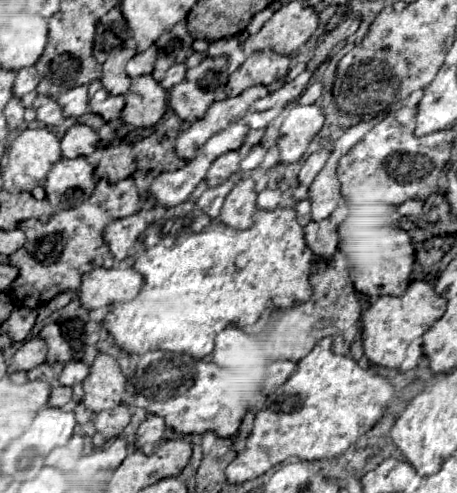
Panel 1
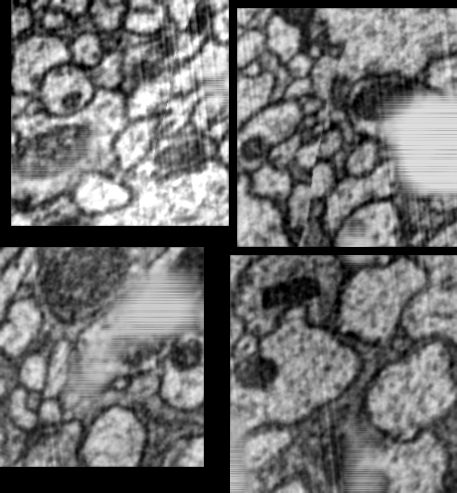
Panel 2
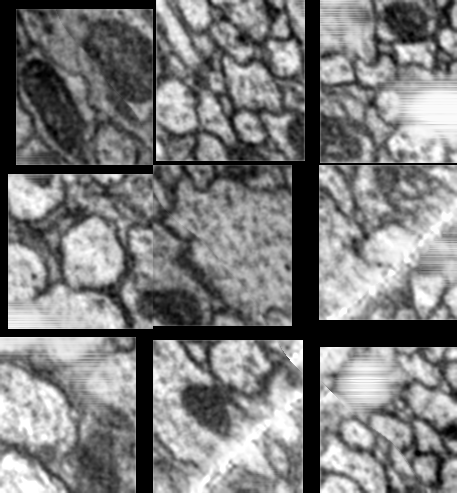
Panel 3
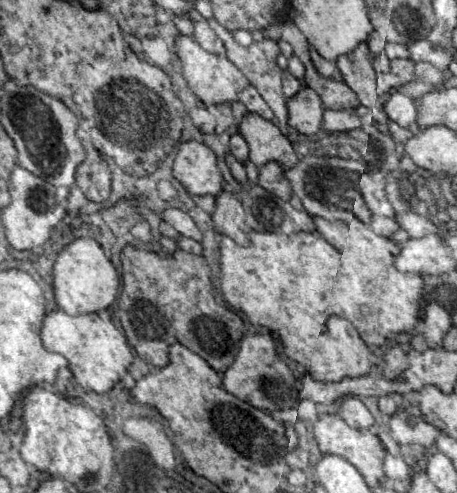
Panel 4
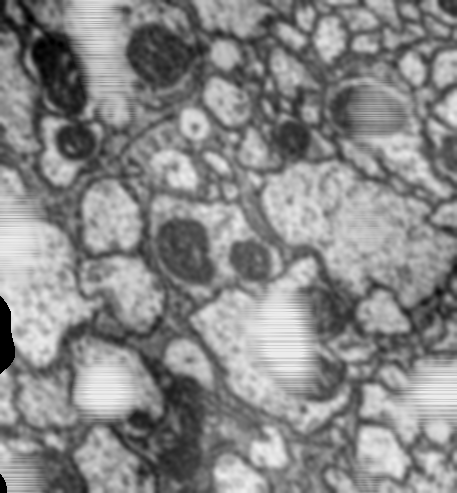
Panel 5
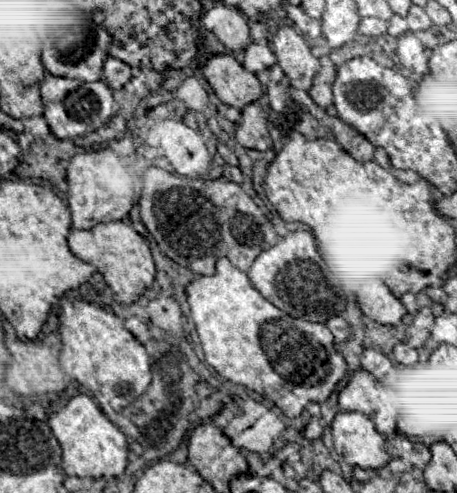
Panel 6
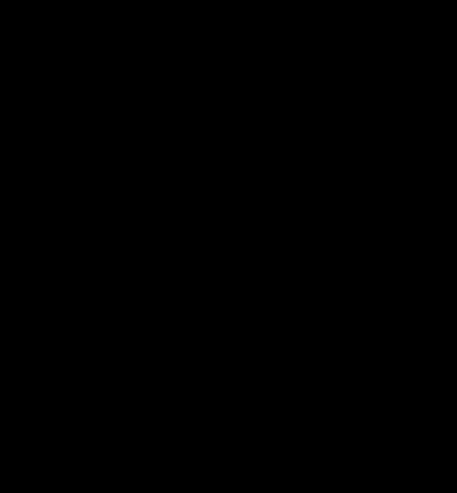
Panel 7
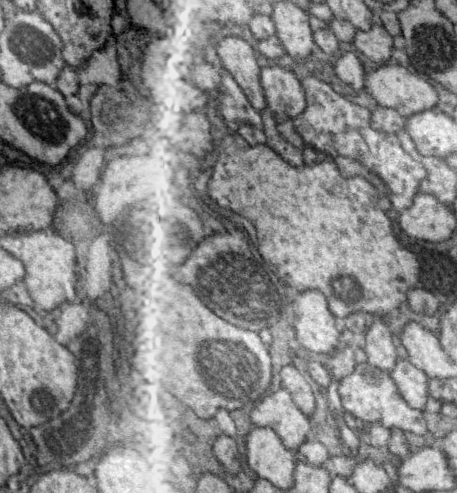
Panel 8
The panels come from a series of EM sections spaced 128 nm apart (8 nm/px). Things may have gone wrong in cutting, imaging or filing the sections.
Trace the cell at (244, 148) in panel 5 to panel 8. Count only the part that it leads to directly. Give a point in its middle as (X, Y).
(194, 139)

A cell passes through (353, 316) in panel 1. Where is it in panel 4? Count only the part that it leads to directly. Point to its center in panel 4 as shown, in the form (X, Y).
(169, 299)

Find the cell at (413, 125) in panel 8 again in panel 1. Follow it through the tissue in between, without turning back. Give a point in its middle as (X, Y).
(69, 182)

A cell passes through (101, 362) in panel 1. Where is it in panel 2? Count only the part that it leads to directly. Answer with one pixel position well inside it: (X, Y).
(326, 75)

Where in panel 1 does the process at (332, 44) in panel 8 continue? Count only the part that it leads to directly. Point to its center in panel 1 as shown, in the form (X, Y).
(145, 102)

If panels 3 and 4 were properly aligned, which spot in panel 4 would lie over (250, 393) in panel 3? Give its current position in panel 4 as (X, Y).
(264, 402)

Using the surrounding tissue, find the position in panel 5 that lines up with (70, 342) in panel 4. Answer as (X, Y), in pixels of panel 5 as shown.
(106, 283)

